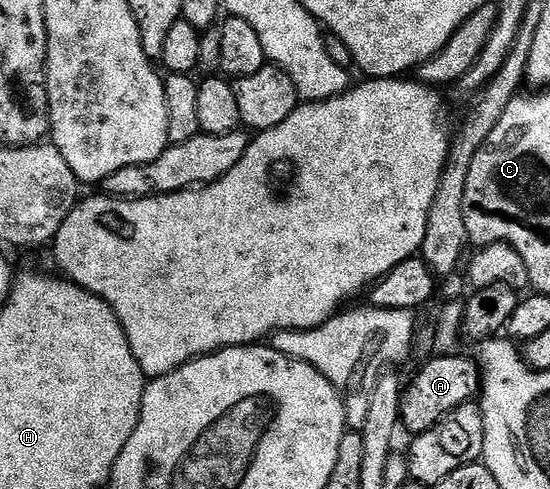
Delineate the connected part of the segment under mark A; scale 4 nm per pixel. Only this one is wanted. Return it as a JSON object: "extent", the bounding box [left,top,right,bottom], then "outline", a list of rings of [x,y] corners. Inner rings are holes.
{"extent":[401,353,482,436],"outline":[[[442,353],[439,359],[430,359],[415,375],[414,381],[402,393],[401,426],[410,430],[411,436],[432,429],[452,409],[477,400],[482,390],[482,372],[473,358],[465,359],[458,353]]]}

